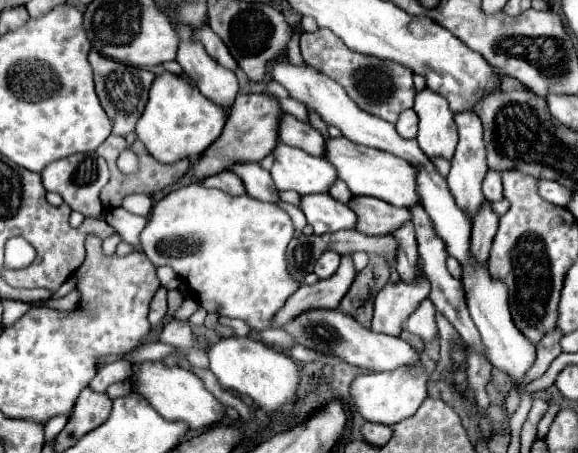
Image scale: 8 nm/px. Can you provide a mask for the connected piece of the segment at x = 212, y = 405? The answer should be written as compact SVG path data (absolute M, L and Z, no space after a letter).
M144 362L132 370L134 390L144 396L158 414L170 422L184 422L190 432L214 426L226 416L226 406L222 406L206 388L204 382L190 370L180 366L166 368L162 362Z

